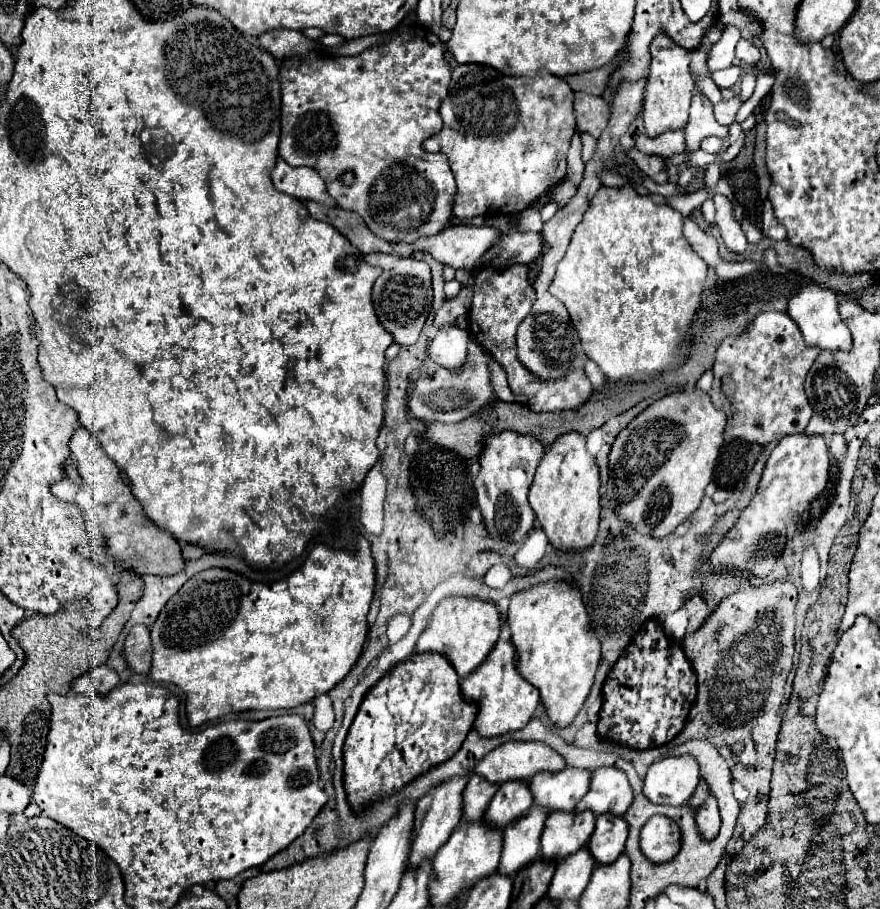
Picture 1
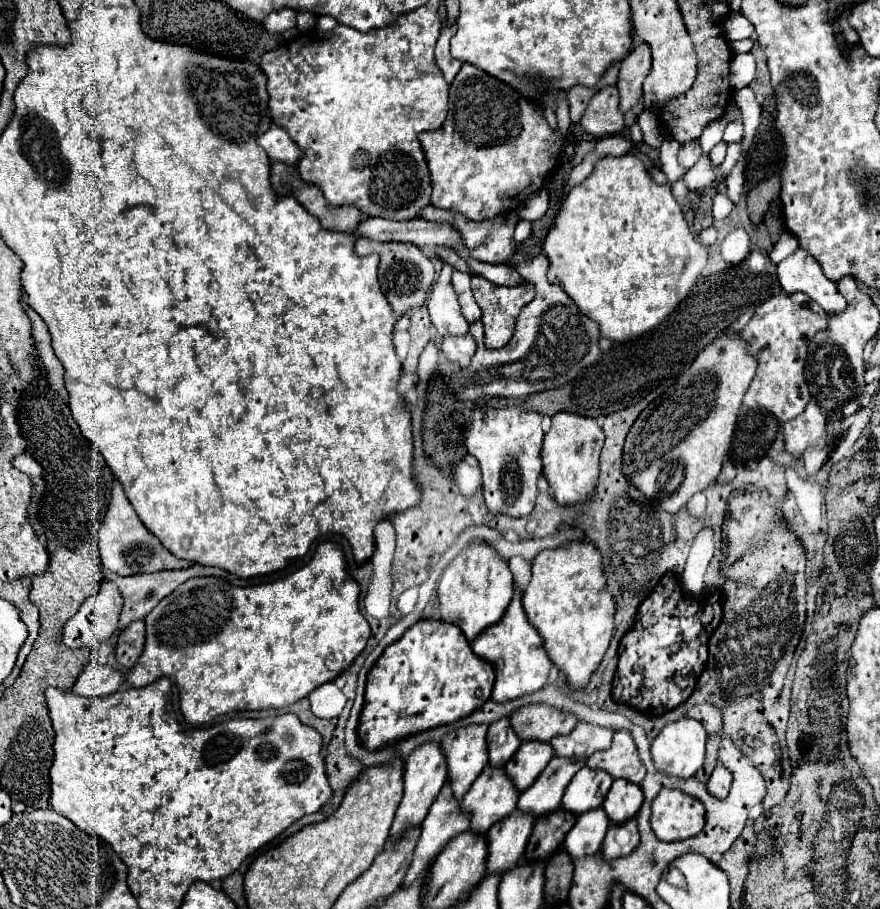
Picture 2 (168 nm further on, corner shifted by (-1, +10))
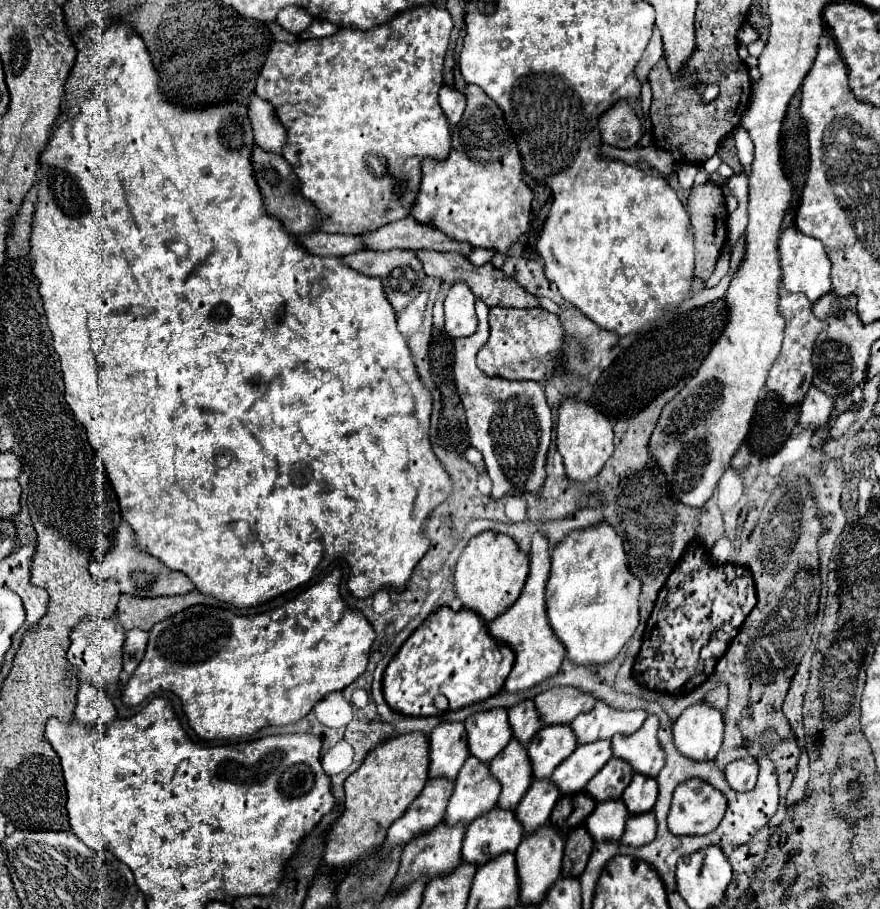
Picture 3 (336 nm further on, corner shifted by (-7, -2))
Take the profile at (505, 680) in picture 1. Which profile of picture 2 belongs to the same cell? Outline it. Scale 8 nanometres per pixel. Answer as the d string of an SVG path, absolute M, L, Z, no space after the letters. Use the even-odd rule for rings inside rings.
M520 591L514 593L504 619L500 619L494 627L488 627L472 645L474 655L490 661L496 669L496 683L492 689L492 701L506 703L518 697L524 697L528 693L538 691L548 681L548 671L552 669L552 663L542 649L542 637L538 631L528 623L526 613L520 603Z

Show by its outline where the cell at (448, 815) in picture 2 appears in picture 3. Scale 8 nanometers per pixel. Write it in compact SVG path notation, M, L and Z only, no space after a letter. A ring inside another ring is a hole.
M468 757L456 777L456 787L444 817L446 825L456 825L458 821L472 823L476 817L494 809L498 797L500 783L488 775L488 763Z

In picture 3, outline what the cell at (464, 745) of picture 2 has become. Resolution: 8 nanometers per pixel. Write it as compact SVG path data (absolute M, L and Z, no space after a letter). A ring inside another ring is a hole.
M496 707L492 711L470 715L466 719L466 733L470 753L480 761L492 761L512 739L508 711L504 707Z

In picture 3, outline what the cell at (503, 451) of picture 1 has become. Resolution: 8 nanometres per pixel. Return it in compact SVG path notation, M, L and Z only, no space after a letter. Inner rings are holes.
M478 299L478 329L464 339L454 339L454 377L462 399L470 445L476 447L486 461L492 481L492 499L514 493L538 493L544 483L544 465L552 433L552 413L546 403L544 385L536 381L508 381L484 375L476 365L476 353L488 339L488 305Z

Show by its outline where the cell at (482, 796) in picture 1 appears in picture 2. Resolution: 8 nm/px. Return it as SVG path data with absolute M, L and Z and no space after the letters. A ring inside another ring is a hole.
M508 717L490 725L488 735L486 735L486 745L488 745L490 767L504 767L508 759L516 753L520 741L508 725Z

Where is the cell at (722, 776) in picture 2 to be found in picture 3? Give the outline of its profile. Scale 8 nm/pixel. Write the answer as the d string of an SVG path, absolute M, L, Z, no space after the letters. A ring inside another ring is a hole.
M736 759L726 765L724 769L726 781L730 783L732 789L736 791L750 791L756 785L758 777L758 759Z

